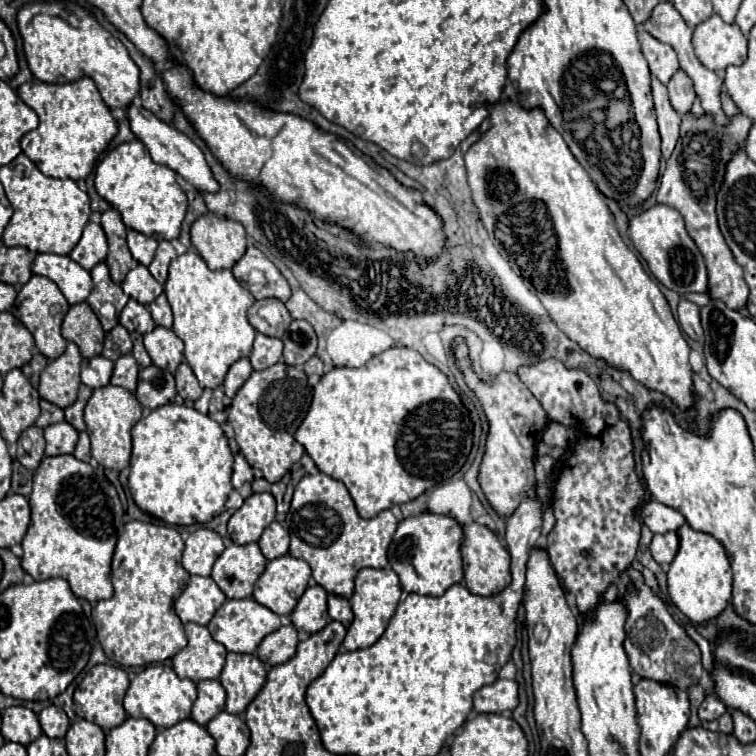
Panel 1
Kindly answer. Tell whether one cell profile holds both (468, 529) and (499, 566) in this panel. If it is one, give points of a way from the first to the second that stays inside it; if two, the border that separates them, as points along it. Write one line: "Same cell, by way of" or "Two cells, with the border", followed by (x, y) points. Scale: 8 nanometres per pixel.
Same cell, by way of (483, 550)

